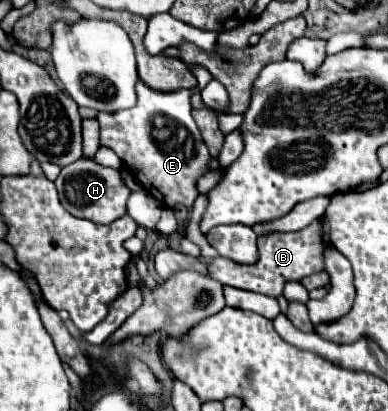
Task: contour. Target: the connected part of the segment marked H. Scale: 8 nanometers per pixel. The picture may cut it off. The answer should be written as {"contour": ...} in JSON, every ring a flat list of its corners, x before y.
{"contour":[[79,158,77,162,65,166,57,178,57,190,61,204,77,218,87,218,97,224,111,224,121,218,125,210,125,202,131,190,123,184,121,172,115,168,107,168,97,164,93,158]]}

